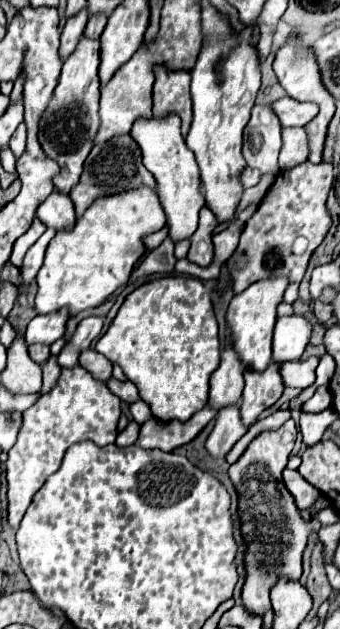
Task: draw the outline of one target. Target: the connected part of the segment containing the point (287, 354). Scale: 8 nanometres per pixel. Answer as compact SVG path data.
M285 316L277 318L275 336L273 336L273 360L289 362L299 360L305 346L311 340L313 324L303 316Z

